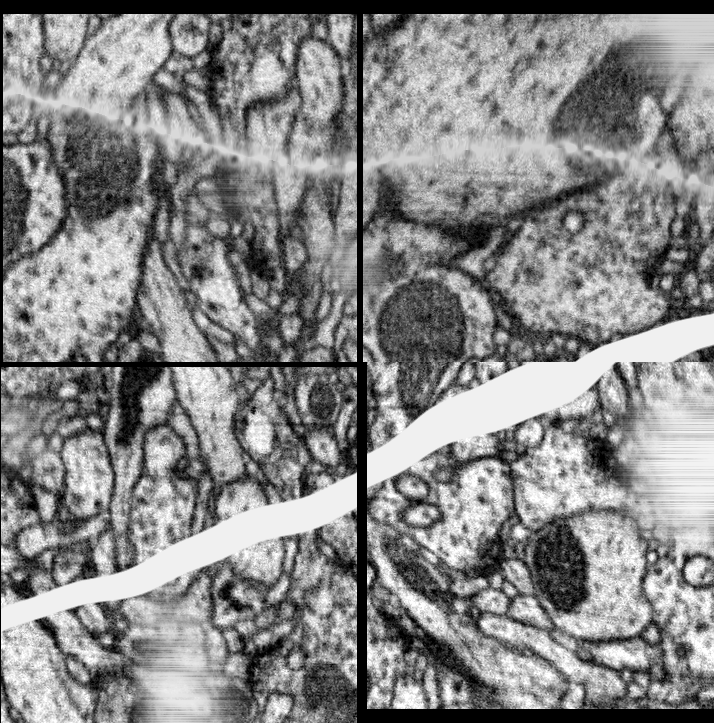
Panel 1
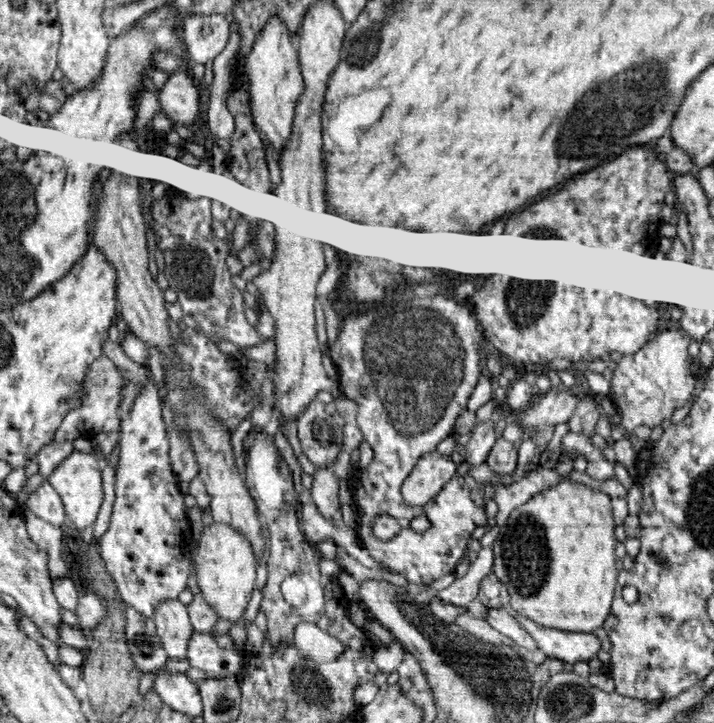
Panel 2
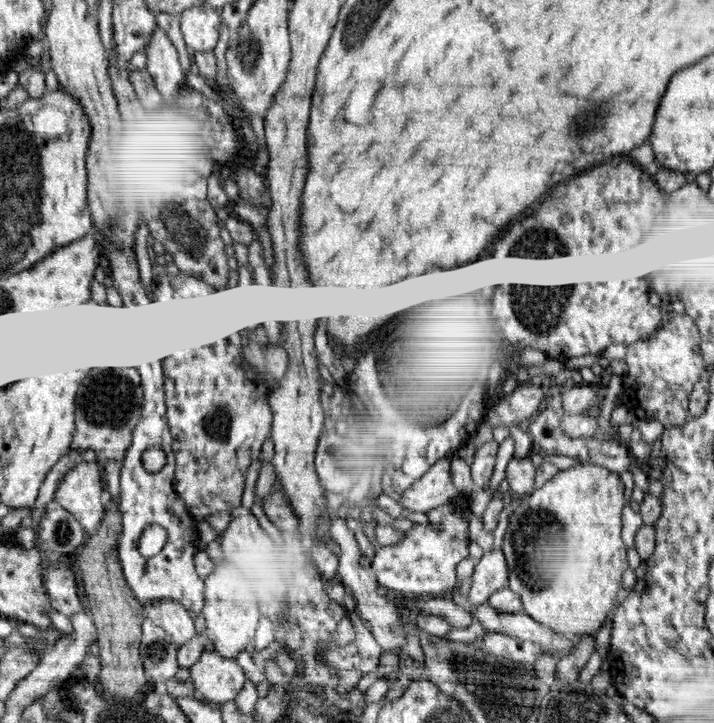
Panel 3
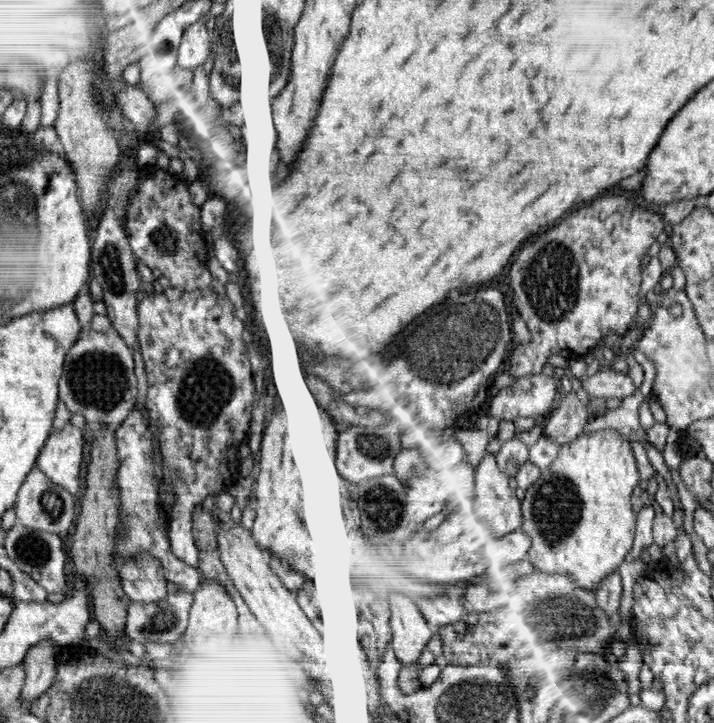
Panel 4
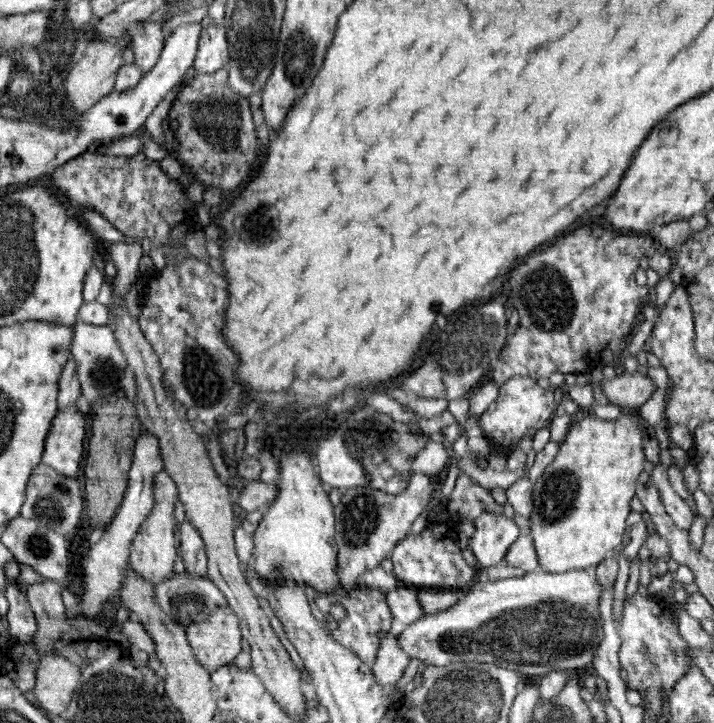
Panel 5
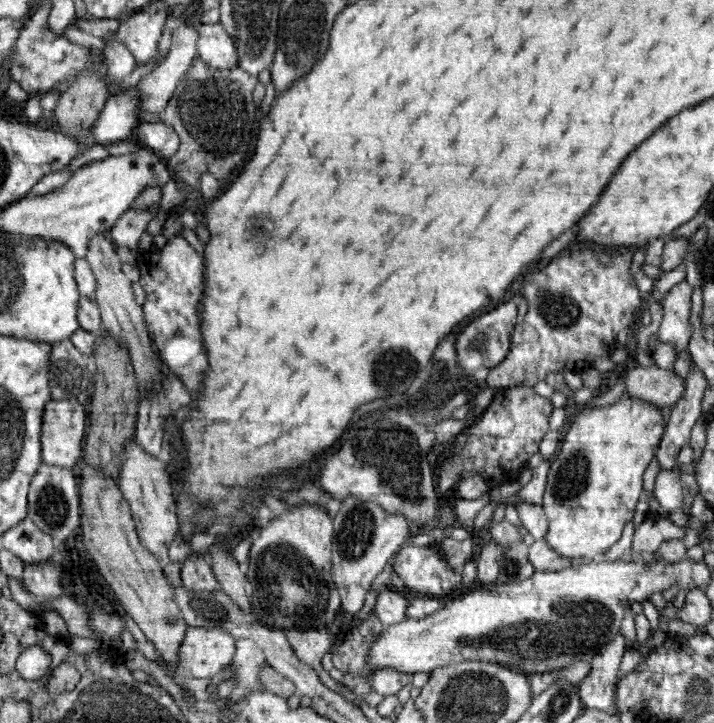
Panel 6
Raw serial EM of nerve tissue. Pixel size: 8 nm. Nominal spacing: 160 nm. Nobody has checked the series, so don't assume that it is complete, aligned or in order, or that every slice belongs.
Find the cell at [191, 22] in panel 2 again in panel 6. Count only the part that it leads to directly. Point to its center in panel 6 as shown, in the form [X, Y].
[216, 48]

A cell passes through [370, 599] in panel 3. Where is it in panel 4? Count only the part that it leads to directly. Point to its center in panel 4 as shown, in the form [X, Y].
[411, 633]

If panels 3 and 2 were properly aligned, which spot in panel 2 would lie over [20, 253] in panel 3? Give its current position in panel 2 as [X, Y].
[22, 298]

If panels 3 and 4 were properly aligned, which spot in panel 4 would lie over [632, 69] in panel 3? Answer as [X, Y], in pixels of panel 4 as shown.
[653, 87]

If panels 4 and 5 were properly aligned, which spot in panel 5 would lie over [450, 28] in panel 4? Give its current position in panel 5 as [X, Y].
[437, 36]

